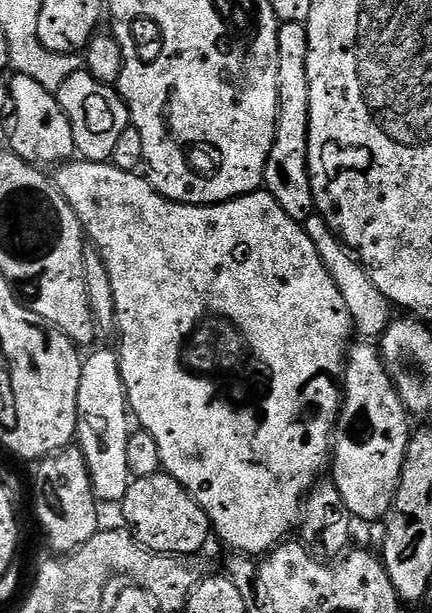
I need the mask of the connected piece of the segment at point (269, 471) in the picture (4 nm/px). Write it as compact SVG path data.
M74 158L56 169L55 183L75 210L88 243L105 259L107 274L111 274L111 290L115 290L117 311L116 331L121 332L119 355L122 380L132 415L140 427L159 446L161 467L188 490L191 498L207 514L212 531L234 553L261 558L286 539L289 531L298 527L306 496L313 491L321 472L330 467L333 430L343 399L342 380L347 353L351 347L349 335L354 335L353 319L339 294L339 286L329 277L315 242L305 233L298 221L292 220L275 202L267 190L249 192L224 204L177 204L153 189L144 175L119 170L111 162L100 164L94 160Z

